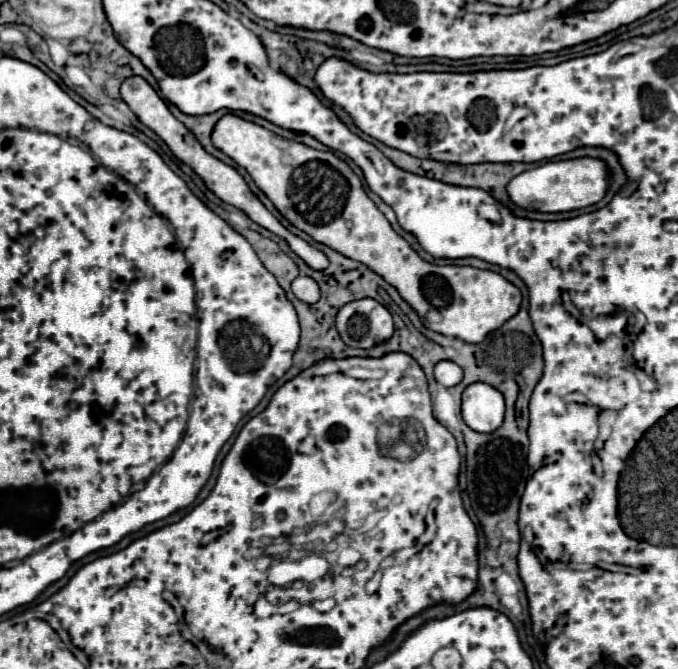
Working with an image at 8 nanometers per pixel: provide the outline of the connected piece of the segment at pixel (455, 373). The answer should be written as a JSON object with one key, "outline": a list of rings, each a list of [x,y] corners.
{"outline":[[[442,360],[436,364],[434,368],[434,378],[438,384],[450,388],[450,386],[456,386],[460,380],[462,380],[462,370],[460,366],[456,366],[454,362],[450,360]]]}

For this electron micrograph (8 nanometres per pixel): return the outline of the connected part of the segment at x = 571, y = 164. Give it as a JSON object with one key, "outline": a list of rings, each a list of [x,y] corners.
{"outline":[[[574,158],[574,160],[556,160],[546,162],[538,168],[526,170],[518,176],[514,176],[506,184],[508,198],[524,208],[524,210],[536,210],[536,212],[570,212],[578,208],[586,208],[590,204],[596,204],[606,194],[606,164],[602,160],[594,158]]]}

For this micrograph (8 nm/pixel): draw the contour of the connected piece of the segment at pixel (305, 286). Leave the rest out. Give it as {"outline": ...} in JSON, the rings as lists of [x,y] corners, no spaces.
{"outline":[[[298,276],[292,282],[292,292],[298,300],[302,300],[306,304],[316,304],[320,298],[320,290],[318,290],[316,282],[312,282],[312,278],[306,278],[306,276]]]}

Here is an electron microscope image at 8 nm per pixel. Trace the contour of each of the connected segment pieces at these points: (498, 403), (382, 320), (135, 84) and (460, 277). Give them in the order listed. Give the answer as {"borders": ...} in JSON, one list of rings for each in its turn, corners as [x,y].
{"borders":[[[[470,384],[462,394],[462,420],[474,432],[494,432],[504,420],[504,398],[492,386]]],[[[364,298],[340,308],[336,330],[350,348],[372,348],[392,336],[394,322],[382,304],[372,298]]],[[[130,76],[130,78],[126,78],[126,80],[122,82],[120,94],[122,94],[122,100],[130,106],[130,110],[138,116],[138,120],[140,120],[142,124],[146,124],[150,130],[154,130],[154,132],[168,144],[168,148],[172,150],[172,154],[174,154],[178,160],[182,160],[184,164],[188,164],[188,166],[204,180],[204,184],[208,186],[208,190],[212,190],[222,202],[226,202],[226,204],[230,204],[230,206],[236,206],[236,208],[242,210],[252,222],[260,224],[262,228],[266,228],[266,230],[270,230],[272,234],[276,234],[276,236],[280,236],[282,240],[286,240],[288,246],[292,248],[292,252],[298,254],[312,270],[326,270],[326,268],[328,268],[328,258],[326,258],[320,250],[312,248],[308,242],[304,242],[302,238],[298,238],[298,236],[294,236],[292,232],[288,232],[288,230],[268,212],[268,208],[250,192],[250,188],[248,188],[248,184],[244,182],[244,178],[242,178],[232,166],[228,166],[228,164],[220,162],[218,158],[210,156],[210,154],[200,146],[200,142],[196,142],[196,136],[194,136],[180,120],[176,120],[176,118],[172,116],[172,112],[170,112],[168,106],[164,104],[164,100],[156,94],[156,90],[154,90],[144,78],[140,78],[140,76]]],[[[226,114],[212,132],[212,144],[248,170],[254,184],[270,198],[276,210],[316,242],[362,262],[392,284],[416,310],[422,324],[438,334],[480,344],[520,310],[520,290],[492,270],[470,266],[436,266],[424,262],[398,236],[378,206],[368,198],[360,178],[330,150],[320,152],[280,138],[240,116]]]]}

